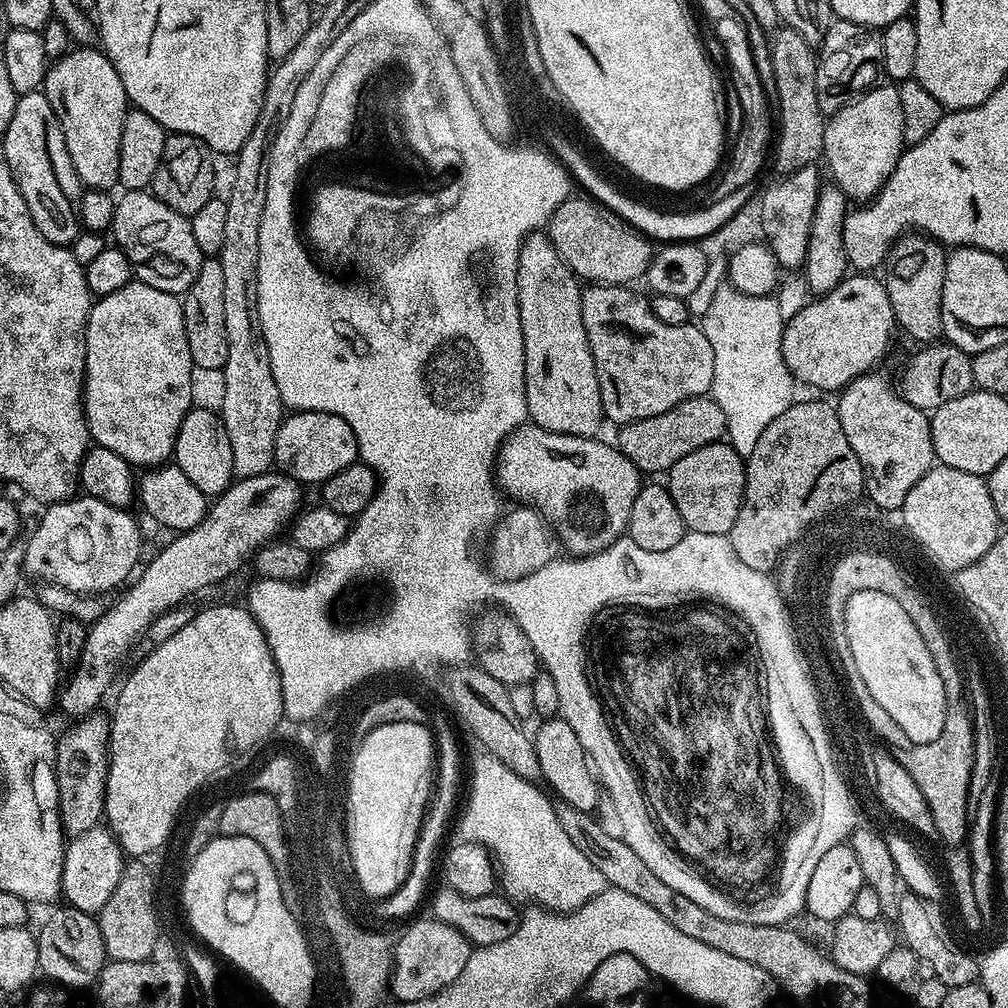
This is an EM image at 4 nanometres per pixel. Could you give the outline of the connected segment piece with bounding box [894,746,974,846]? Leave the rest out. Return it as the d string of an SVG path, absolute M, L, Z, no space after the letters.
M916 747L897 748L894 752L898 762L906 766L906 774L914 778L918 790L922 790L922 798L926 798L926 806L930 810L930 818L936 827L935 835L941 836L948 846L960 846L969 839L970 802L968 806L968 787L972 784L972 767L974 761L965 756L916 756Z

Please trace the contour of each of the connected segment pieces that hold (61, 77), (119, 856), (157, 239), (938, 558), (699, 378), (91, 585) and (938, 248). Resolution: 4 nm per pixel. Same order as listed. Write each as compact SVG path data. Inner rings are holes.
M92 46L73 47L59 60L51 61L49 70L44 75L42 91L49 99L50 106L62 126L62 134L66 138L66 150L70 150L70 162L74 162L74 170L81 185L88 190L112 190L118 184L122 122L128 113L130 101L122 86L122 78L118 78L118 70L114 70L108 55L99 47L88 47Z
M97 826L86 830L86 834L71 837L64 849L64 869L60 883L63 899L80 911L100 913L102 906L110 902L110 894L114 894L114 886L118 886L122 878L125 863L126 853L120 849L120 843L107 827Z
M128 190L124 197L116 200L116 209L112 219L111 235L116 235L115 247L120 248L130 258L130 266L135 279L141 280L146 286L154 286L154 290L162 290L173 294L183 294L198 278L198 270L202 270L206 259L202 250L198 250L198 242L194 238L192 221L189 217L178 214L166 206L148 190Z
M943 466L932 467L910 494L906 494L902 515L909 534L924 547L925 554L949 574L978 562L1002 531L1002 521L996 515L994 502L990 502L987 479Z
M589 283L580 294L582 322L594 354L602 410L609 421L621 426L642 418L654 418L654 414L670 410L678 406L678 402L710 393L714 375L713 347L707 342L702 328L692 322L682 326L666 326L666 322L658 322L649 297L639 296L634 289L622 284Z
M87 494L59 500L43 510L44 517L36 533L26 540L22 568L27 575L29 572L32 576L41 576L41 581L60 584L68 591L101 594L111 588L119 589L133 575L132 567L141 563L140 528L131 511L110 506Z
M904 234L893 244L882 264L882 283L886 294L890 294L890 306L899 331L913 336L920 342L936 342L941 339L942 326L942 282L946 274L945 245L931 236Z

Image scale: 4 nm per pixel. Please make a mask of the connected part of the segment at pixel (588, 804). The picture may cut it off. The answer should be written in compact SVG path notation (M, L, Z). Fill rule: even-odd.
M548 718L541 724L544 725L534 732L534 743L543 783L548 783L547 787L553 793L556 791L563 803L574 806L574 810L595 813L596 803L599 802L600 796L602 798L602 788L594 775L593 765L582 742L578 742L578 734L574 734L570 722L566 722L563 718Z

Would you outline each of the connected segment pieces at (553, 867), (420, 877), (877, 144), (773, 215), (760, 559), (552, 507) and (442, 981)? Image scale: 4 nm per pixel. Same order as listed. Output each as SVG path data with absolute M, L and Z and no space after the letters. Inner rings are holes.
M483 755L476 760L472 793L468 796L464 817L460 820L460 832L465 841L482 845L494 857L498 865L498 884L503 895L513 902L520 902L520 899L533 900L533 905L561 914L572 912L590 902L596 893L595 887L590 887L591 864L582 850L570 842L570 834L562 830L562 822L558 822L556 817L556 804L548 801L549 793L539 792L533 781L523 780L495 756Z
M440 720L434 724L434 748L438 753L438 771L436 776L436 797L432 800L432 809L428 812L428 821L424 824L424 829L420 832L420 841L415 841L414 851L411 853L412 869L408 871L408 876L404 879L404 885L393 892L392 895L383 897L379 901L380 912L386 919L392 920L395 916L411 917L416 907L420 904L420 899L424 896L424 887L428 884L428 875L432 872L432 859L436 856L436 843L440 840L440 835L444 832L444 823L448 820L448 815L452 812L452 803L456 800L456 791L460 788L460 752L456 749L456 736L452 733L452 728L446 721Z
M873 86L867 92L842 110L831 113L827 117L824 126L824 154L823 163L828 163L832 171L831 179L841 189L849 201L868 202L880 191L880 188L890 178L892 171L896 169L896 163L900 161L900 154L904 151L904 135L902 134L902 98L898 98L898 87L880 88Z
M808 164L793 172L781 175L777 184L769 186L762 192L762 226L763 239L776 256L777 265L781 269L799 269L807 256L807 239L810 238L811 220L818 204L818 196L822 185L819 167Z
M800 398L778 415L762 432L754 450L744 462L744 497L730 533L734 554L738 554L738 558L750 566L750 570L771 573L777 567L782 553L798 538L798 531L808 520L819 516L824 509L833 508L833 505L857 495L858 490L863 489L853 451L854 446L850 446L846 433L842 431L835 403Z
M531 422L515 429L499 445L494 473L499 487L505 493L508 491L518 500L516 502L536 509L545 517L559 537L563 551L576 558L606 550L627 533L630 506L634 506L634 498L638 498L642 487L640 469L634 466L634 462L630 462L630 458L620 453L619 447L591 436L548 432Z
M435 918L427 919L413 919L413 924L401 934L400 941L395 941L390 992L397 996L397 1001L420 1000L454 983L474 951L473 945L454 926Z

